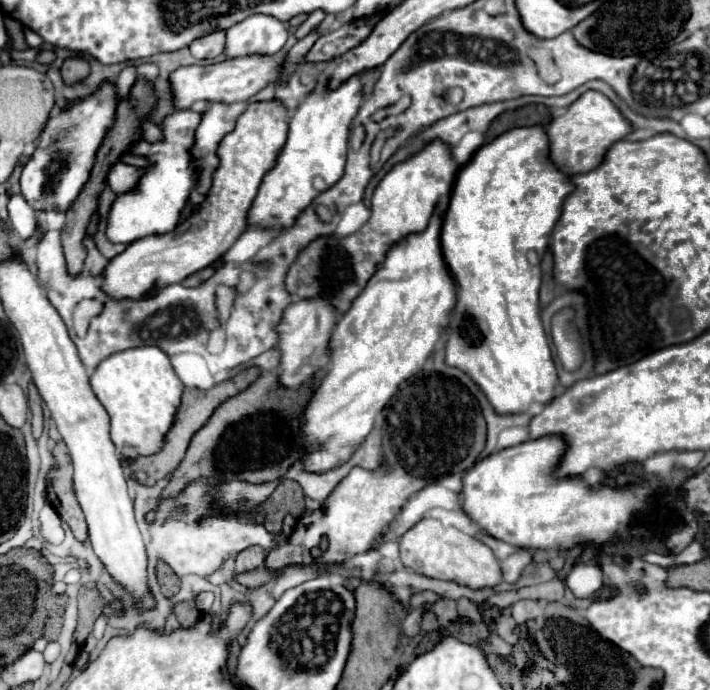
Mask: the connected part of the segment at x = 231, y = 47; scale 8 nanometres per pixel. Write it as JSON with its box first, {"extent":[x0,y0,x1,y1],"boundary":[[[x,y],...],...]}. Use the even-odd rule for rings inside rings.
{"extent":[227,15,287,57],"boundary":[[[251,15],[241,23],[235,23],[227,29],[227,57],[243,57],[243,55],[273,55],[279,53],[287,41],[285,25],[267,15]]]}

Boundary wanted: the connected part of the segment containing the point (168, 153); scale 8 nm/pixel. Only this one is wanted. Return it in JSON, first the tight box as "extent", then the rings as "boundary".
{"extent":[107,109,201,243],"boundary":[[[189,109],[177,111],[177,113],[173,113],[165,119],[165,123],[163,123],[165,141],[155,143],[155,151],[147,157],[151,161],[151,165],[145,167],[145,175],[139,181],[139,189],[133,191],[133,193],[119,195],[117,201],[111,207],[111,213],[109,213],[109,219],[107,219],[107,237],[109,237],[109,241],[113,241],[113,243],[133,243],[141,237],[169,233],[177,227],[179,217],[181,217],[181,209],[185,207],[185,203],[189,199],[189,193],[191,193],[191,187],[193,187],[193,177],[195,177],[193,167],[195,165],[193,165],[189,149],[195,141],[195,127],[199,125],[199,119],[201,119],[201,115],[195,113],[195,111],[189,111]]]}

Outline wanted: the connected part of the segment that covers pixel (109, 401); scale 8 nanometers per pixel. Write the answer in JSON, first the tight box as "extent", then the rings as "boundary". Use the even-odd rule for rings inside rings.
{"extent":[91,347,185,467],"boundary":[[[135,347],[101,361],[91,375],[91,387],[111,417],[111,441],[121,453],[121,465],[127,467],[127,459],[151,455],[163,447],[185,385],[159,347]]]}

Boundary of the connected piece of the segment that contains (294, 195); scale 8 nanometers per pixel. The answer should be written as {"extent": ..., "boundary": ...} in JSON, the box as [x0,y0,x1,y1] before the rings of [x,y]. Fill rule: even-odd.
{"extent":[249,73,363,227],"boundary":[[[363,73],[349,77],[337,89],[329,89],[327,81],[319,81],[301,101],[289,123],[289,135],[279,151],[277,163],[263,177],[259,195],[251,207],[249,223],[263,227],[291,227],[299,213],[325,189],[335,185],[345,169],[349,123],[357,115],[363,101]]]}

